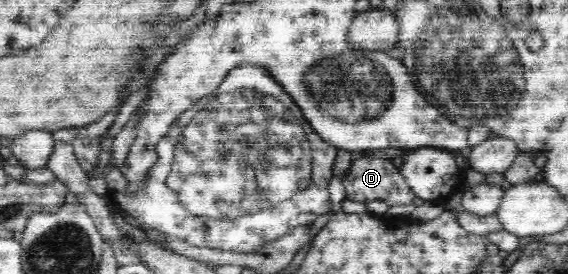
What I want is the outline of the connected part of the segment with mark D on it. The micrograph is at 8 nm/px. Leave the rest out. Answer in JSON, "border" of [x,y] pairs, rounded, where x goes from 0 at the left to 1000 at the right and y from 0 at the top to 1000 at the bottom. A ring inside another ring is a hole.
{"border":[[[634,562],[621,573],[616,613],[600,639],[602,672],[609,697],[609,723],[641,741],[650,730],[673,730],[683,752],[724,745],[732,704],[715,672],[702,613],[683,577]]]}

